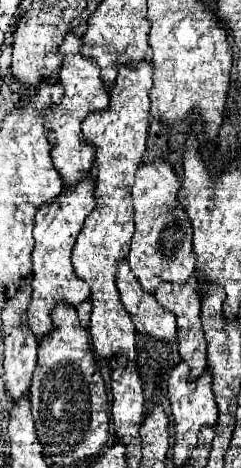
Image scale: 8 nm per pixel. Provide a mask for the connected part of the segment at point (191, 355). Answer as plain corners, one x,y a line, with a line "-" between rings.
194,282
160,284
160,288
156,288
156,292
154,292
154,298
158,300
158,304
162,308
176,314
176,320
178,320
178,352
180,352
182,360
188,362
190,368
192,368
190,380
196,380
206,370
206,340
204,340
204,332
202,332
202,324
200,324
200,292
196,292
196,284

